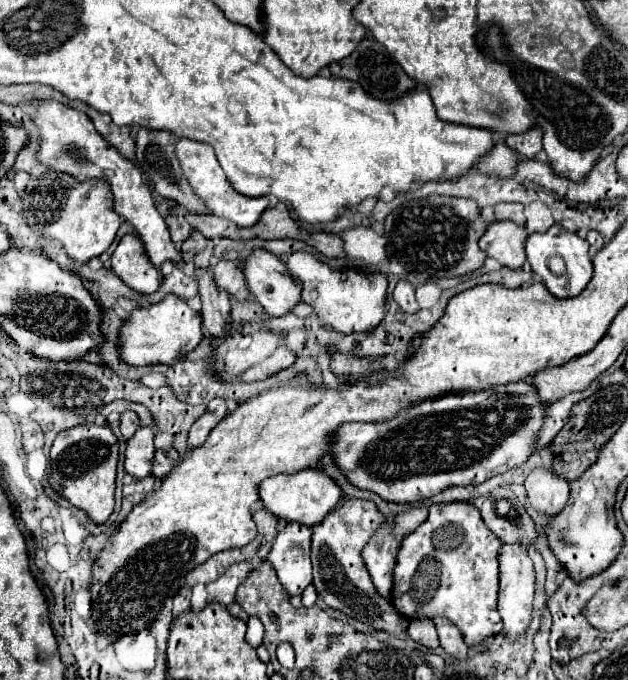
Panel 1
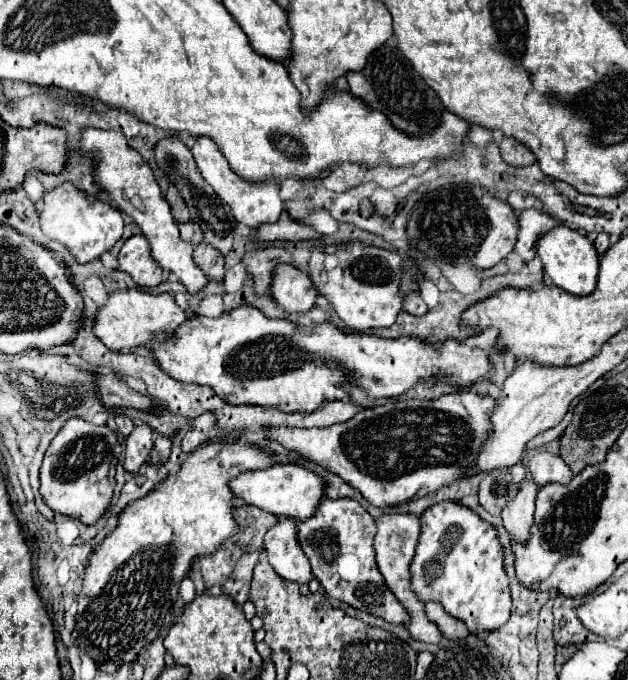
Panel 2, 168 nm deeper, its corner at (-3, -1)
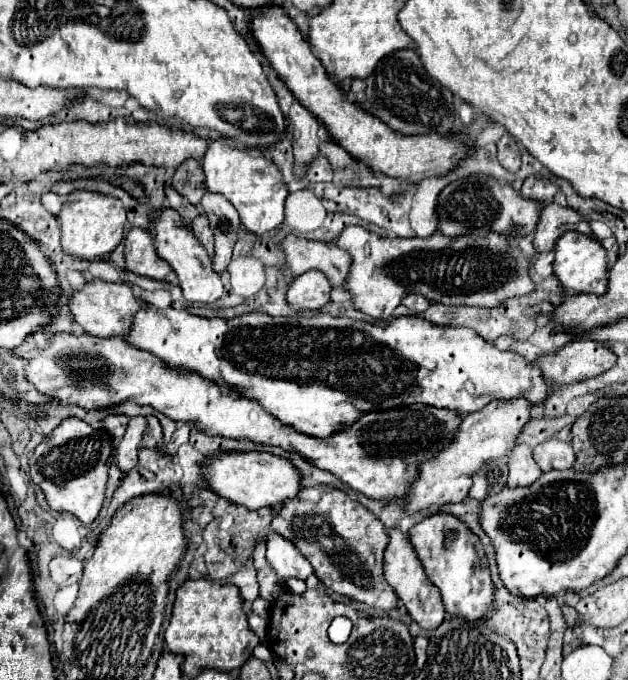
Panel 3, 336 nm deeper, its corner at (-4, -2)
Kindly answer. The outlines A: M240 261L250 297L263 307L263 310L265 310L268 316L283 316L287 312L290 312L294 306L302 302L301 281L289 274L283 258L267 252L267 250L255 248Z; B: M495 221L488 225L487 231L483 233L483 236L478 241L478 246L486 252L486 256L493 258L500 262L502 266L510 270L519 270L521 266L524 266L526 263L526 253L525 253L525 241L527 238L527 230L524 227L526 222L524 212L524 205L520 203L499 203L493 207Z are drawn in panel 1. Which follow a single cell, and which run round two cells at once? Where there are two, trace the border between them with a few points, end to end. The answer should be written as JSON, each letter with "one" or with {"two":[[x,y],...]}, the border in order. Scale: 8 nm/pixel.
{"A":"one","B":{"two":[[495,221],[509,219],[523,226]]}}

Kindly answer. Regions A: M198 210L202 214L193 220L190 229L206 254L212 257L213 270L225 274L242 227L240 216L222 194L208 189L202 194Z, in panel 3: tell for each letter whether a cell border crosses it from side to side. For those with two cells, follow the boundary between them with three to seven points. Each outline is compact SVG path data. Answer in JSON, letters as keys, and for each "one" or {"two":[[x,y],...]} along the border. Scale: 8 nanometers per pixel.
{"A":{"two":[[202,212],[213,236],[213,256]]}}

